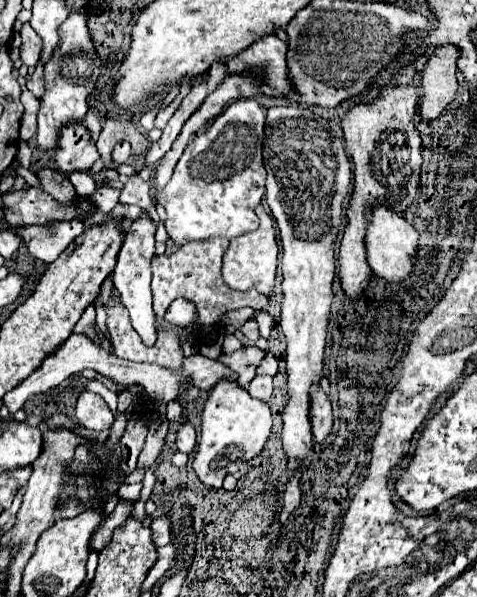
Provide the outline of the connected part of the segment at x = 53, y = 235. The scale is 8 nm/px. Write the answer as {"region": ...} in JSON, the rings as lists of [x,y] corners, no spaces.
{"region":[[[68,220],[68,222],[52,222],[52,224],[44,224],[44,226],[18,228],[16,234],[24,240],[24,244],[28,246],[28,252],[34,258],[40,258],[42,262],[50,264],[84,230],[86,230],[84,222]]]}

